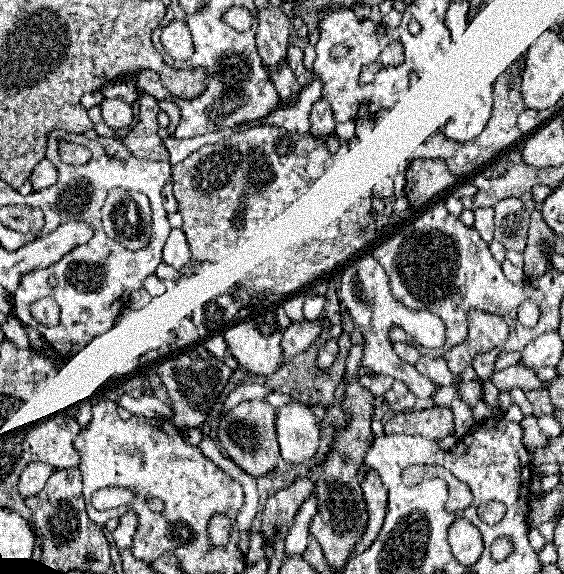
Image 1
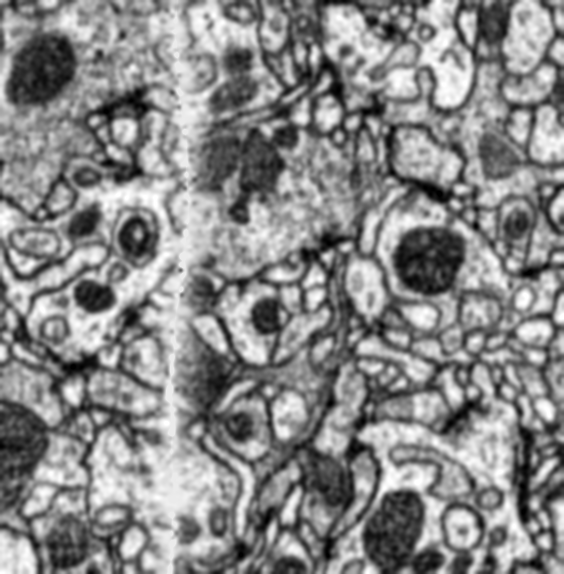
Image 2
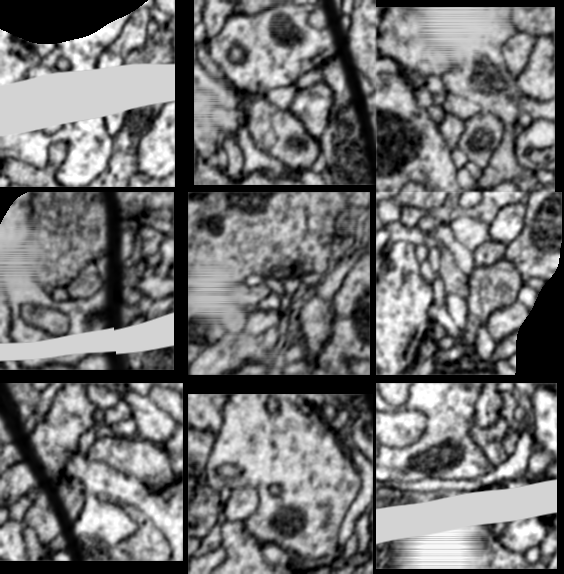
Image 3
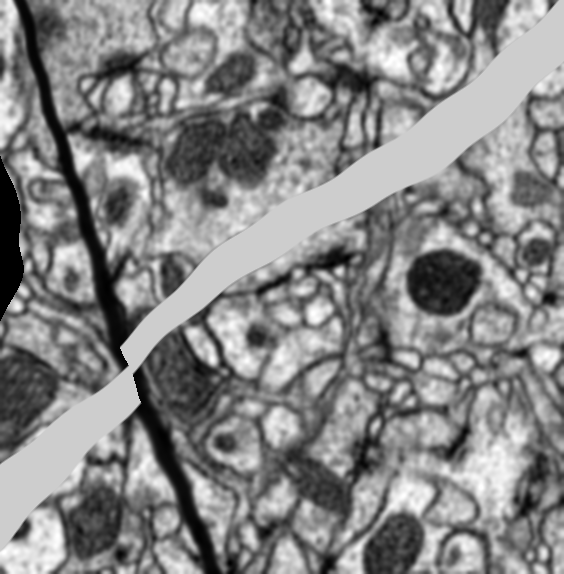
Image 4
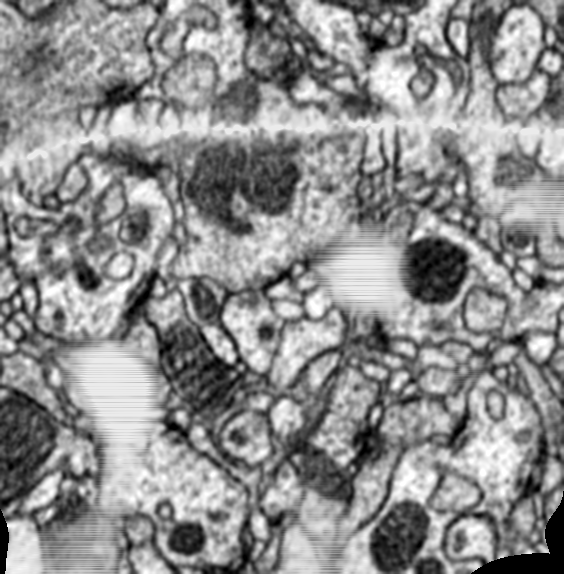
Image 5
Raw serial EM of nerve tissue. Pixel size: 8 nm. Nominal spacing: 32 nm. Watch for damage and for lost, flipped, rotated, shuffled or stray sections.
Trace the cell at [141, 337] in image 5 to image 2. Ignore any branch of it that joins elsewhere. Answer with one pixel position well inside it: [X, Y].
[141, 357]

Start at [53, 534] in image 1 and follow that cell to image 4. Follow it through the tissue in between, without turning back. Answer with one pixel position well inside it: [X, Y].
[102, 532]

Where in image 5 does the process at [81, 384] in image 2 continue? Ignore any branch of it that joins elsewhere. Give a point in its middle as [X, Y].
[54, 375]

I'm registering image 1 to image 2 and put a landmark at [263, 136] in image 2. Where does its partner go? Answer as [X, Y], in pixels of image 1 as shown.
[260, 144]

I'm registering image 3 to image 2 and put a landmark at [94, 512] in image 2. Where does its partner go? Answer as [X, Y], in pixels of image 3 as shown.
[213, 463]

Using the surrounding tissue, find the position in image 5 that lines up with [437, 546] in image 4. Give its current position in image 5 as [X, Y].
[443, 531]

